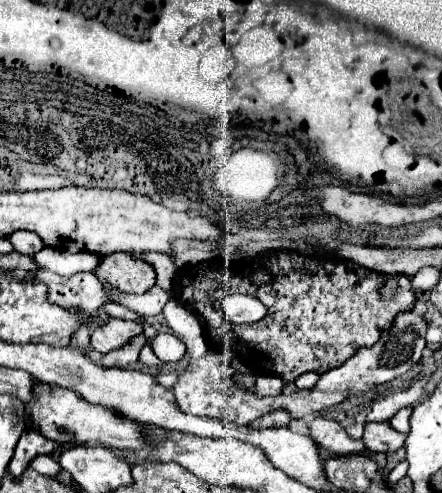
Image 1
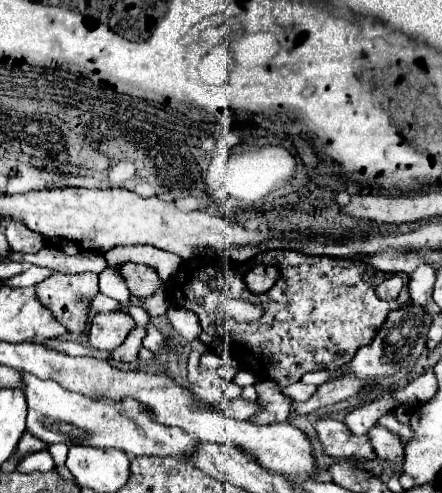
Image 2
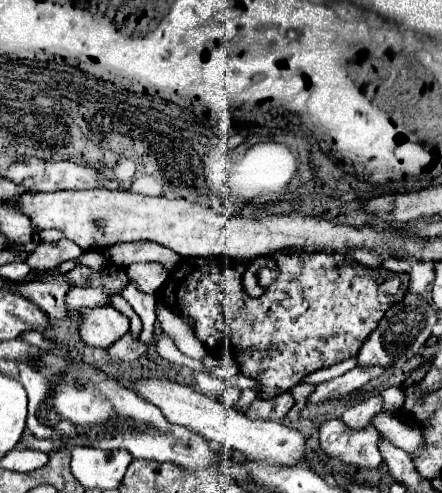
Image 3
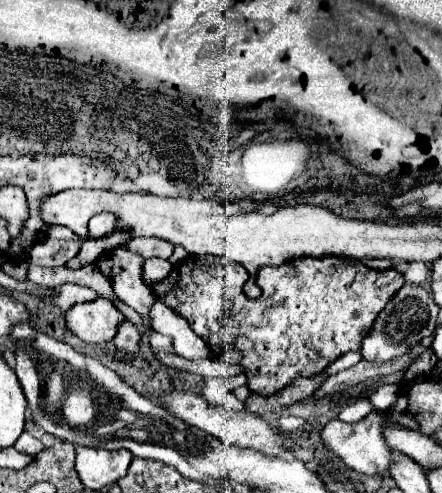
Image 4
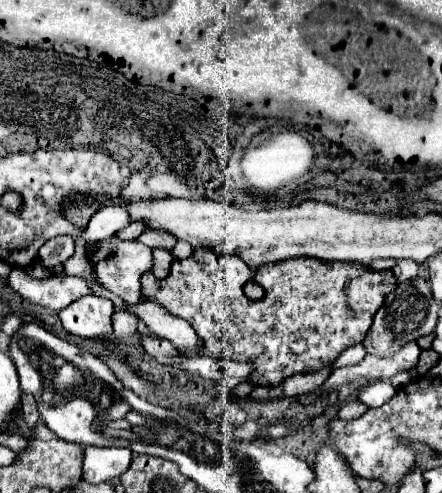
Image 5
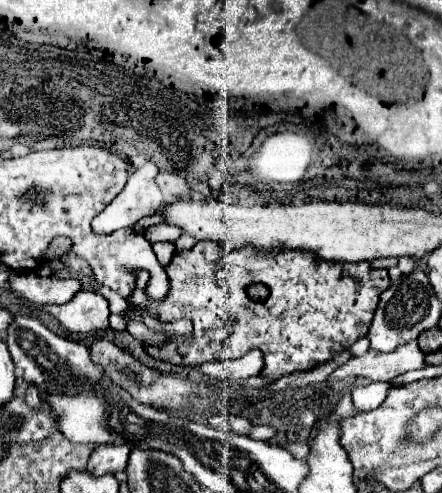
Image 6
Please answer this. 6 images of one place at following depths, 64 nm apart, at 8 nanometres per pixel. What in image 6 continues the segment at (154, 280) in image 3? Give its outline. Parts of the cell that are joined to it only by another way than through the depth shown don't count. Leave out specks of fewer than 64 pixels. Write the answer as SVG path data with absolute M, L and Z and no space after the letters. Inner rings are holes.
M156 242L156 244L152 244L152 248L154 248L154 254L156 254L156 258L160 260L160 264L168 264L168 260L172 258L172 254L174 254L174 250L176 250L176 246L172 244L172 242Z

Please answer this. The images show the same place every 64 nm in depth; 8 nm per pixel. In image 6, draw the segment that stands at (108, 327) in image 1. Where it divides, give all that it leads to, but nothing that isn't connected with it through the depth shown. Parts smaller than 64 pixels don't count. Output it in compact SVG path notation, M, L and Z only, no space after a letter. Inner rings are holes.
M9 285L6 290L21 303L28 304L30 308L44 310L44 312L52 314L70 332L86 334L86 332L106 330L108 328L108 316L110 316L108 302L106 302L106 298L102 298L100 294L96 294L92 290L80 290L80 292L74 294L74 298L70 302L60 304L60 306L58 304L34 304L34 302L28 302L20 294L13 291Z

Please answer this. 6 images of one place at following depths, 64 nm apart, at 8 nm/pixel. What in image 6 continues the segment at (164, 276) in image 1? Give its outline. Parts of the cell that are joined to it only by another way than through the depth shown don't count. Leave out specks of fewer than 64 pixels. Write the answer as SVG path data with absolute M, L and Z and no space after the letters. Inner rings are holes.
M170 224L150 226L150 228L144 232L144 236L148 236L150 242L174 242L180 234L182 234L182 228L170 226Z

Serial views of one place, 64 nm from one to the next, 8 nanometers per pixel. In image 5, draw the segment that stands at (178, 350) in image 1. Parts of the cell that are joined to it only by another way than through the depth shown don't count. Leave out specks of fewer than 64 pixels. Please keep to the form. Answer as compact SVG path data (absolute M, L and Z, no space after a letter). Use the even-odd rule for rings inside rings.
M114 234L110 240L98 240L98 242L88 240L84 244L84 250L92 252L92 254L88 254L88 260L94 266L96 280L106 290L118 294L128 304L138 304L140 302L140 298L142 298L142 294L140 294L140 276L146 270L152 270L152 250L146 244L142 244L138 240L122 240Z

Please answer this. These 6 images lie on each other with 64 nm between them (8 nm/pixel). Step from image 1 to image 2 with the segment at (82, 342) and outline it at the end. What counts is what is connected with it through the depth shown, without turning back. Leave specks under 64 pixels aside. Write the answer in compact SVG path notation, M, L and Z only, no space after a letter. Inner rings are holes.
M52 274L34 288L40 304L44 304L56 320L70 332L80 334L90 312L84 300L98 292L98 274Z

